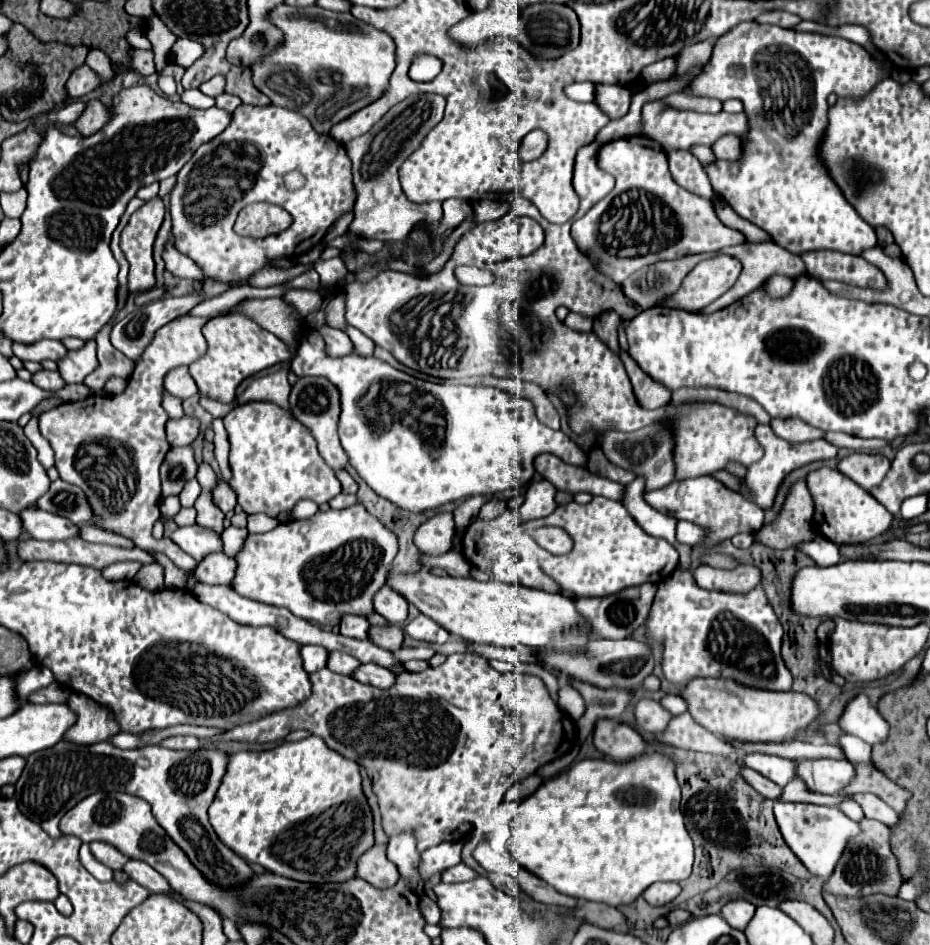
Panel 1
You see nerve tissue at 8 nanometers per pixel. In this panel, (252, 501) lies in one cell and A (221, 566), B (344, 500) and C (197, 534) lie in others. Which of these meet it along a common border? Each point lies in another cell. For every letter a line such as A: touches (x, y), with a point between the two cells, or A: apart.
A: apart
B: touches (335, 496)
C: apart

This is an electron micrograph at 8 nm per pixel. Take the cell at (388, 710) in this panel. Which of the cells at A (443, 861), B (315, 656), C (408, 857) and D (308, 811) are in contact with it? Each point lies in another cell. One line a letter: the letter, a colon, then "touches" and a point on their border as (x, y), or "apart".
A: touches (440, 843)
B: touches (317, 670)
C: touches (415, 837)
D: touches (335, 750)

